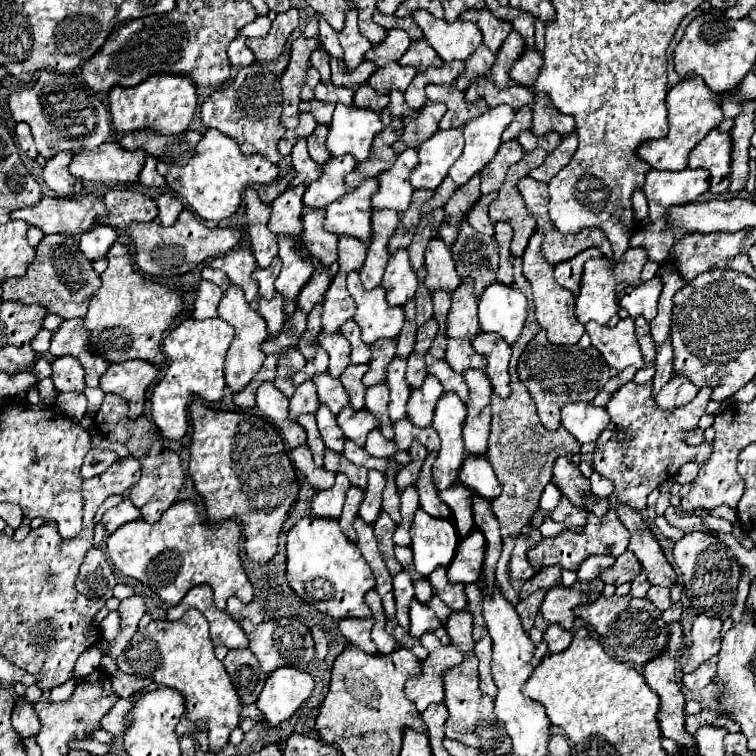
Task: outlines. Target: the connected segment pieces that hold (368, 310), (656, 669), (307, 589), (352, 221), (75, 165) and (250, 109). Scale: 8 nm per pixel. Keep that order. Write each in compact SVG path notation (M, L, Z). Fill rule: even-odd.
M357 271L349 273L347 289L357 303L355 323L363 331L363 343L371 345L379 339L397 339L405 321L403 309L387 305L387 299L381 287L373 291L363 289Z
M673 623L669 625L669 645L667 645L667 651L661 653L661 657L649 661L645 665L645 671L643 671L643 677L647 681L647 685L661 697L661 709L659 709L659 725L661 725L661 731L663 731L663 737L669 737L673 739L677 745L681 745L683 749L691 751L695 747L695 739L687 733L685 729L685 695L681 693L681 687L677 683L677 659L681 657L683 653L683 647L685 647L685 635L683 635L683 629L681 625Z
M305 517L287 533L287 581L305 603L311 601L323 615L335 621L341 621L341 617L371 617L363 597L375 587L375 577L359 547L343 535L333 519Z
M377 179L363 181L355 191L325 207L325 229L335 235L349 235L363 243L371 241L371 197L379 189Z
M103 143L95 151L75 153L69 171L83 181L99 183L135 183L145 165L143 149L127 151L119 143Z
M251 65L237 73L237 77L223 89L215 91L201 107L201 121L207 129L219 129L221 133L233 137L245 155L263 155L271 163L281 159L277 143L285 133L285 127L279 123L281 117L281 85L279 79L265 69L263 65Z

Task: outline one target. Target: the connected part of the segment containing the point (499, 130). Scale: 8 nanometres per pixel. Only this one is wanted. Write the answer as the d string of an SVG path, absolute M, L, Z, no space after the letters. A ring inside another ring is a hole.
M499 105L495 109L485 111L481 117L471 119L463 127L465 135L465 149L459 161L449 169L449 177L457 185L465 185L473 175L481 173L491 157L495 157L503 131L513 123L515 109L509 105Z

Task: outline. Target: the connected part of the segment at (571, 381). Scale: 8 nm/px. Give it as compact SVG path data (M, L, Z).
M531 341L519 359L519 369L517 369L519 379L525 383L531 397L535 399L541 423L549 431L555 431L561 425L559 411L563 405L595 399L595 395L609 381L609 365L603 361L603 357L597 353L595 347L583 349L579 345L565 347L553 343L535 345L535 347L533 345L535 343Z

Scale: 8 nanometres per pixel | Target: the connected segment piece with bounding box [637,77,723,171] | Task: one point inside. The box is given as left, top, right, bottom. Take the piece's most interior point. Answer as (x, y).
(694, 110)

